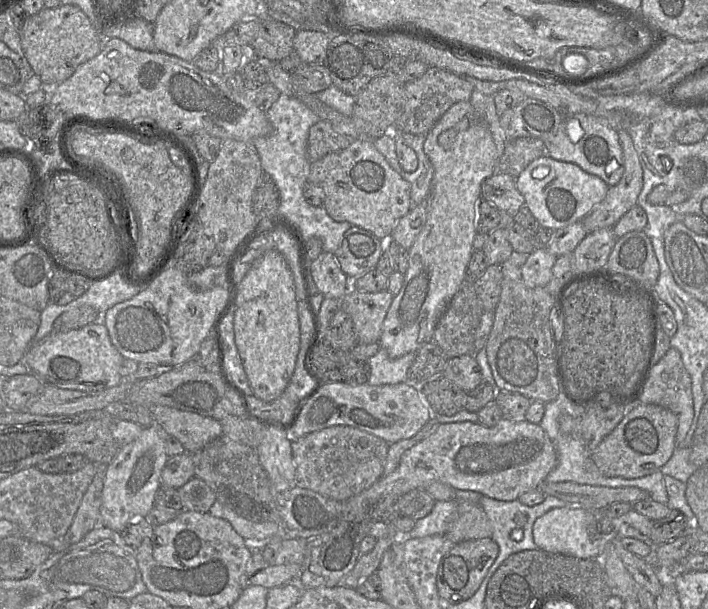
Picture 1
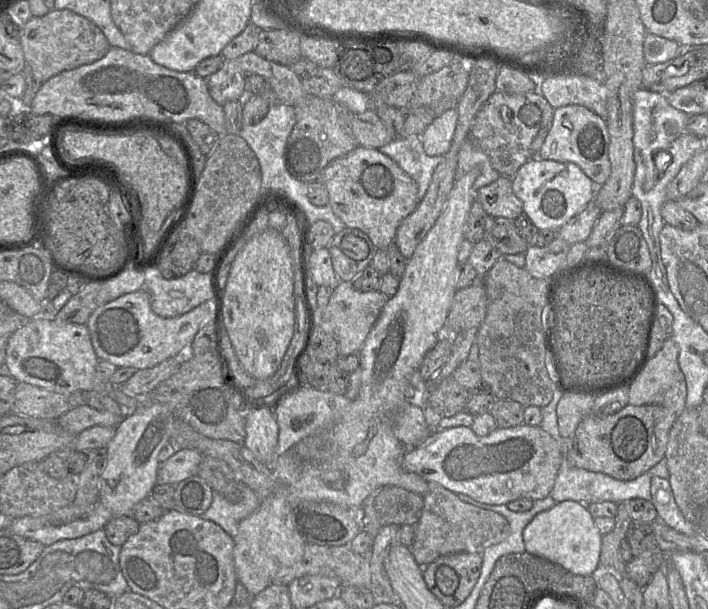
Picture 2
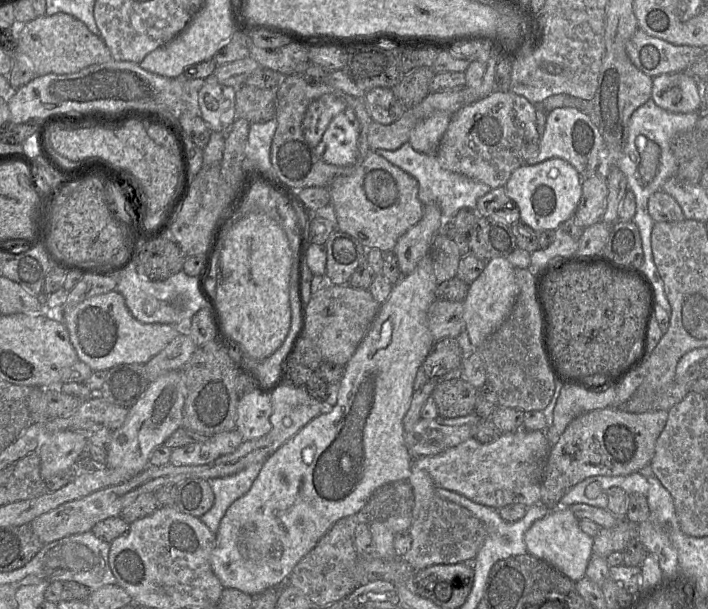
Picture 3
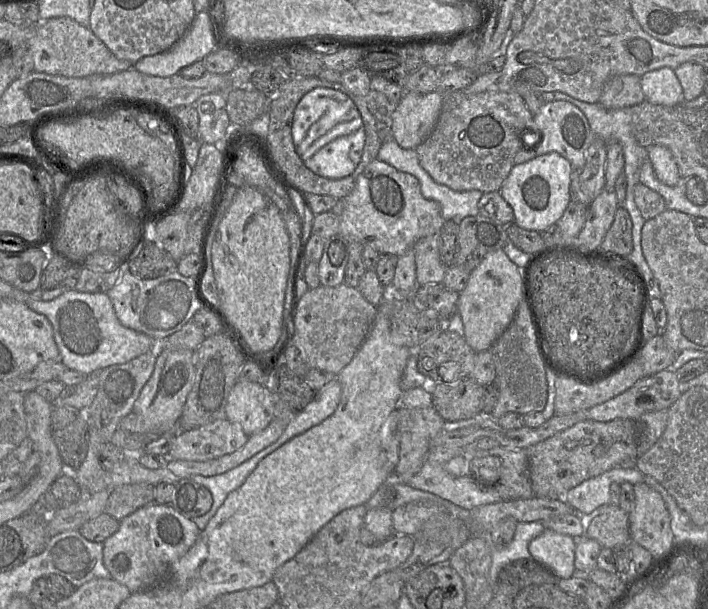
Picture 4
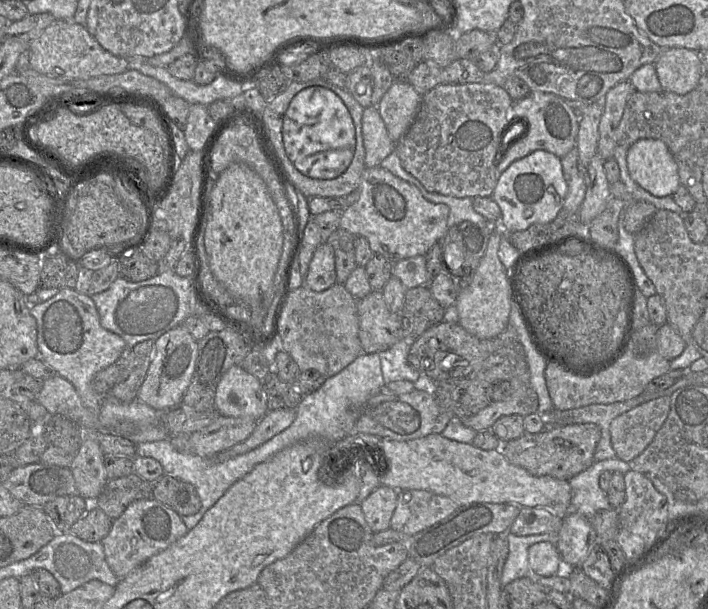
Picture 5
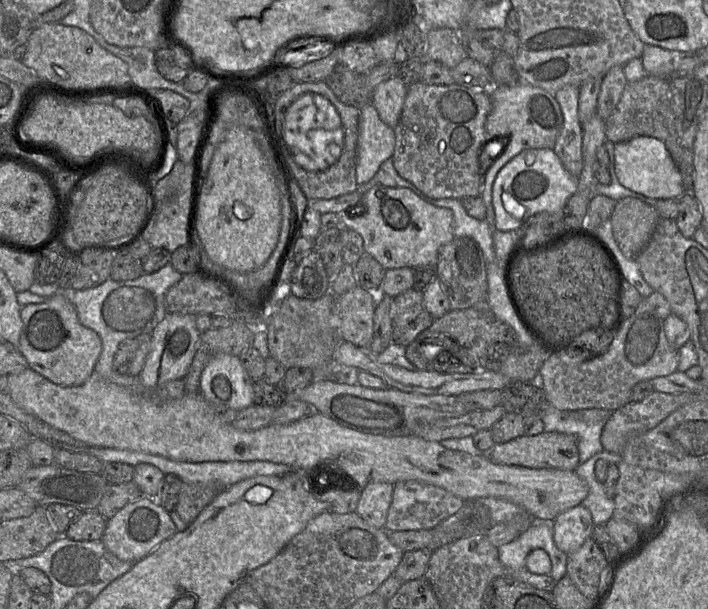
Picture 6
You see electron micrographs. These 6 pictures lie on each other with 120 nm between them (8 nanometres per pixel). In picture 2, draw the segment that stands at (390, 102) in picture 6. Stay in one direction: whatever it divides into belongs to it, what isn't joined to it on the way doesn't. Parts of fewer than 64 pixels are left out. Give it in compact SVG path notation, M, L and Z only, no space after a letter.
M455 107L443 112L427 126L421 134L421 142L428 156L441 156L449 151L457 121Z

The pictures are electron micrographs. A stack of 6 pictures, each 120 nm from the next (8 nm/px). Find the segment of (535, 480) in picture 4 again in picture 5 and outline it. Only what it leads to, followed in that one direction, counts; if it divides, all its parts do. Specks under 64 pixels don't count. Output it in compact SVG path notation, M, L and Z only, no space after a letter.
M594 423L553 425L539 433L525 433L520 438L502 443L500 450L511 463L532 475L569 481L595 462L594 453L600 438L601 430Z

